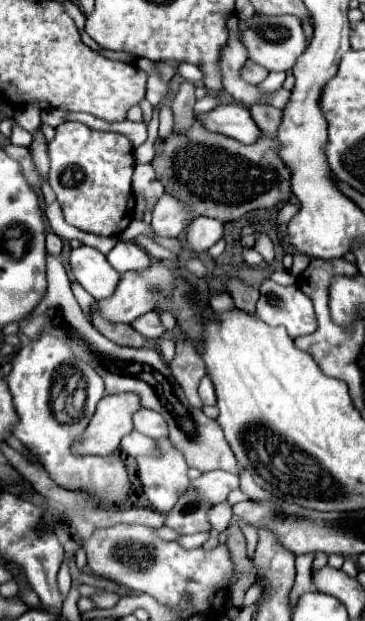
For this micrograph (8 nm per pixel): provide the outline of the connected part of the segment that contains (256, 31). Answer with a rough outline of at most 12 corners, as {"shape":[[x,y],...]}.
{"shape":[[253,16],[243,30],[249,58],[287,72],[305,52],[295,16]]}

